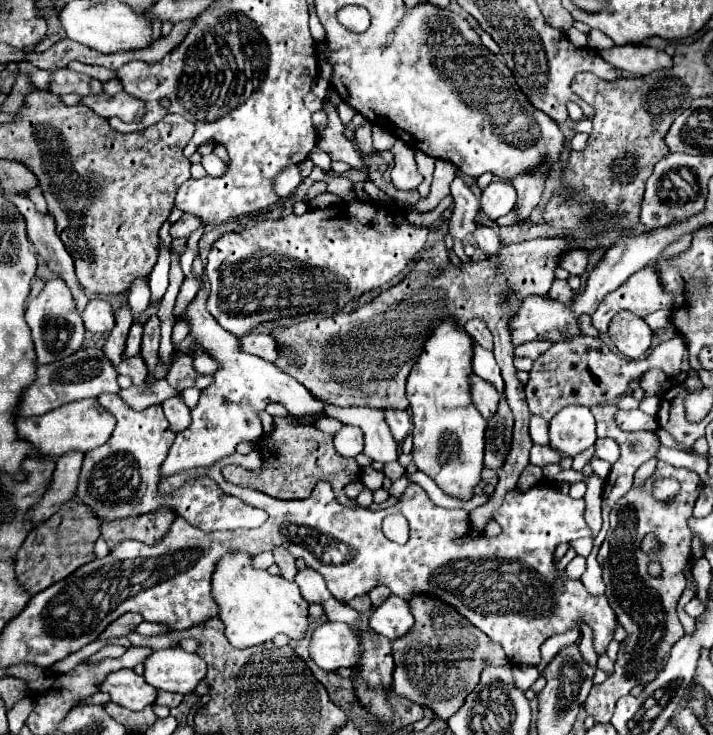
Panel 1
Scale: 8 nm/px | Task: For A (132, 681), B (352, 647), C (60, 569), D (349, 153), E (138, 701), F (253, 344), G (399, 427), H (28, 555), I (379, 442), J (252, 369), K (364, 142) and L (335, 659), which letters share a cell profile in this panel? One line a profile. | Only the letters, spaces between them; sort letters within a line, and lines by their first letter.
A E
B L
C H
D
F
G
I
J
K

